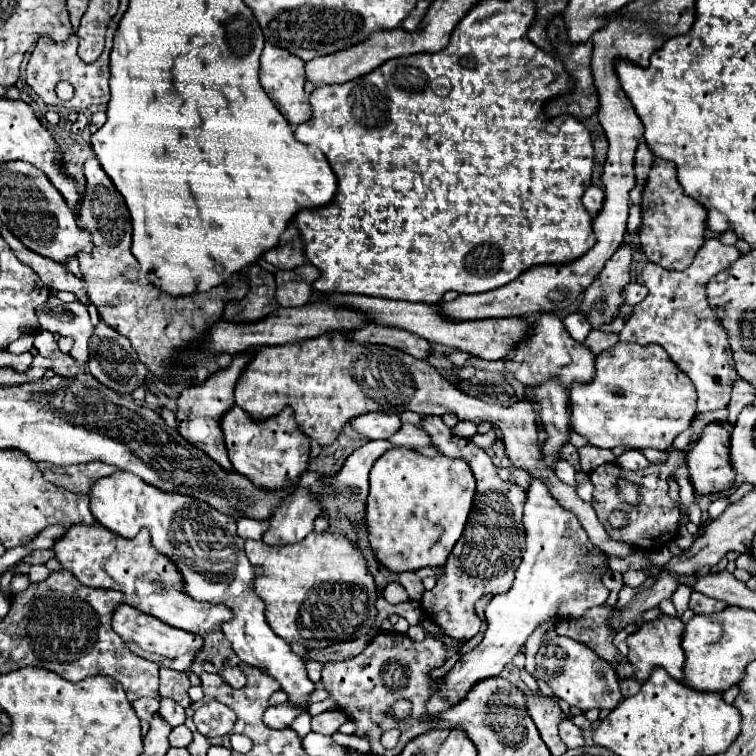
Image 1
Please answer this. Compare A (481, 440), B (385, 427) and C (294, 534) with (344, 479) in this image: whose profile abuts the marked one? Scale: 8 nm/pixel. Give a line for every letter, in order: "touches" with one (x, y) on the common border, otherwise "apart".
A: apart
B: touches (378, 439)
C: touches (312, 495)

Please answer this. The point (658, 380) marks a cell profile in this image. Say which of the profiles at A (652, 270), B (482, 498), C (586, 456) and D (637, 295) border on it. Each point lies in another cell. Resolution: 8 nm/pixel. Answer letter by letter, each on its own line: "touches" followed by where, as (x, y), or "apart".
A: touches (673, 362)
B: apart
C: touches (599, 447)
D: apart

